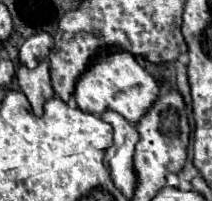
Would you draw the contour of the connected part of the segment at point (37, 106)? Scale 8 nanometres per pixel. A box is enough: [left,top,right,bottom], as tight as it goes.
[16,60,54,116]

